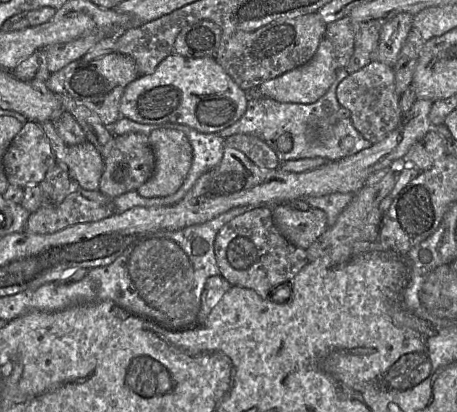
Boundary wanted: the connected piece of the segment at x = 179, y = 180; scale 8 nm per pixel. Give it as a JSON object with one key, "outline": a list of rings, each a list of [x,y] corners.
{"outline":[[[155,129],[149,141],[155,154],[154,173],[136,190],[146,198],[169,196],[181,187],[191,168],[192,146],[183,132],[174,129]]]}

